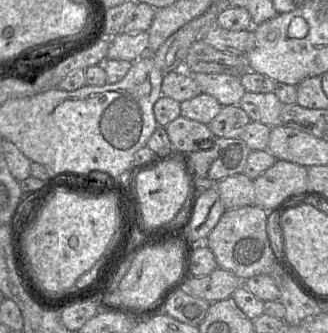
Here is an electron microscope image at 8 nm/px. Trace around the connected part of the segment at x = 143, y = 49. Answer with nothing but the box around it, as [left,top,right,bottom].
[106,31,149,62]

